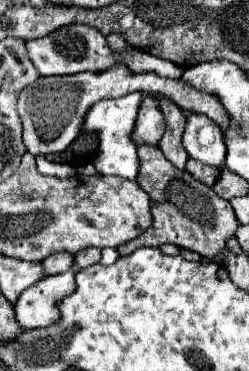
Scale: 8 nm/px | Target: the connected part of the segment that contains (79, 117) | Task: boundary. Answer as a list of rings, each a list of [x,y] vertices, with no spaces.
[[[115,64],[113,68],[103,72],[79,72],[71,76],[41,76],[33,84],[25,86],[17,96],[17,112],[23,122],[23,144],[27,152],[33,156],[63,152],[79,136],[83,118],[95,102],[105,98],[121,98],[131,92],[145,92],[145,94],[149,92],[149,94],[167,96],[185,112],[191,110],[191,112],[201,112],[209,116],[221,126],[223,132],[231,126],[231,116],[215,96],[203,94],[191,88],[189,84],[185,84],[183,80],[161,78],[155,72],[135,74],[125,64]]]

